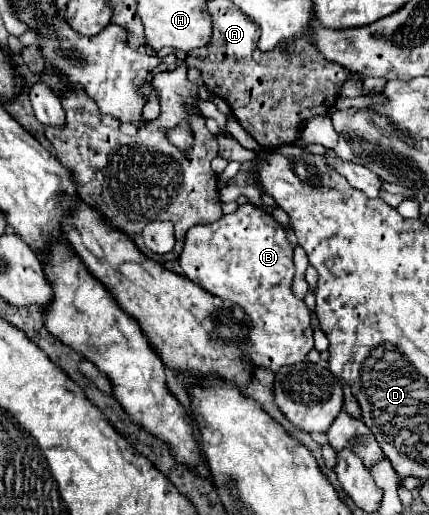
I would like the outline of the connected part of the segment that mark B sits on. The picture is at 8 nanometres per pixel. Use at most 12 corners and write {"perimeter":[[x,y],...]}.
{"perimeter":[[251,203],[191,227],[179,265],[241,305],[253,365],[313,349],[293,249]]}

